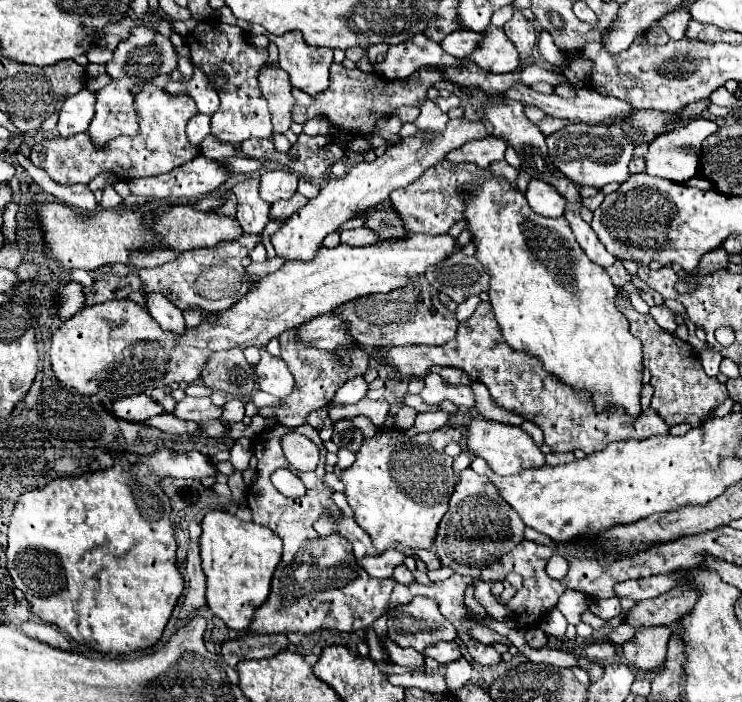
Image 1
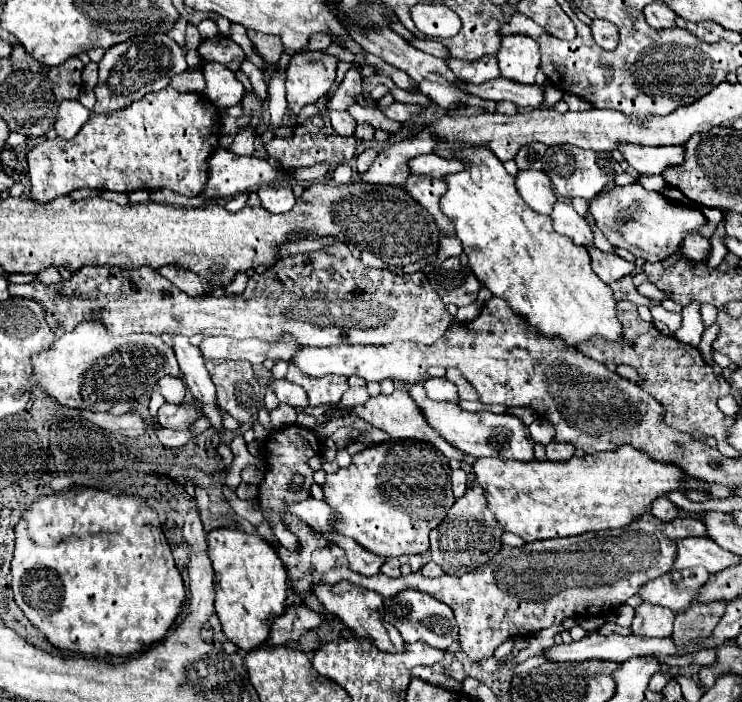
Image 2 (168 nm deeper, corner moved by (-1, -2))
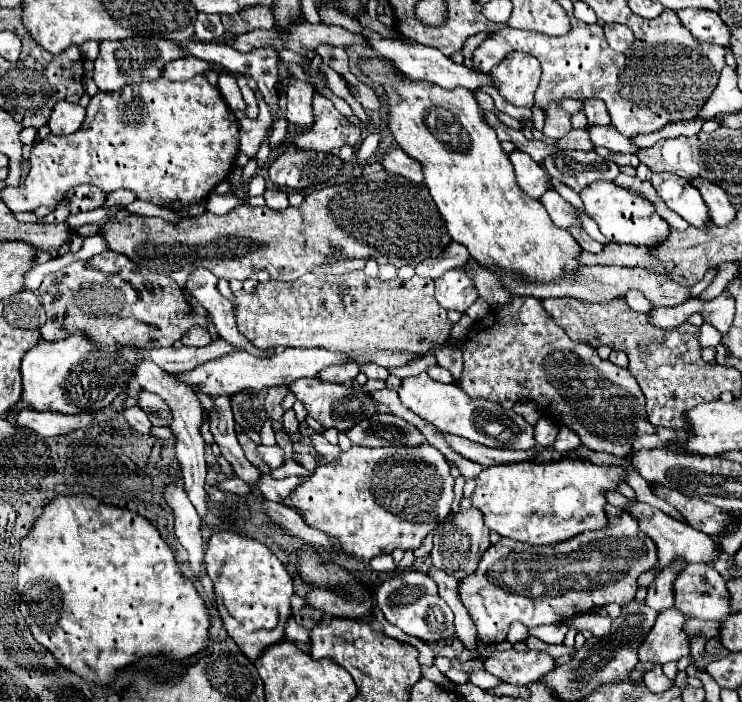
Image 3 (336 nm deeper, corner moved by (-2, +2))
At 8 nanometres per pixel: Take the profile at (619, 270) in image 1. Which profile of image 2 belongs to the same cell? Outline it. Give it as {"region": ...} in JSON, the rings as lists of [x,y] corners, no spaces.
{"region":[[[586,246],[586,248],[590,254],[590,260],[592,260],[592,270],[606,284],[620,280],[626,274],[632,274],[635,267],[634,263],[622,260],[620,256],[612,254],[612,252],[602,252],[596,246]]]}

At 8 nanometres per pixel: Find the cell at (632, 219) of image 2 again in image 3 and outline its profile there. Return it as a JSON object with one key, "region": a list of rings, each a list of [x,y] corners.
{"region":[[[595,182],[587,186],[581,194],[581,200],[585,204],[585,212],[597,222],[599,230],[605,234],[609,242],[617,244],[635,244],[635,246],[645,246],[645,248],[655,248],[663,240],[667,240],[671,228],[669,224],[657,214],[655,204],[649,202],[647,198],[617,186],[615,182]]]}

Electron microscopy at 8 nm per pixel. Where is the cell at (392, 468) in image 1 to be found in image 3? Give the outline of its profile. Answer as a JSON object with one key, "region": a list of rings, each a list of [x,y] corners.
{"region":[[[425,444],[425,452],[419,454],[433,454],[435,462],[399,462],[399,460],[385,460],[385,452],[389,454],[407,454],[405,448],[397,450],[385,450],[385,448],[363,448],[363,446],[351,446],[347,452],[341,452],[341,456],[333,462],[317,466],[311,478],[307,478],[293,494],[285,500],[285,504],[295,506],[299,514],[311,524],[313,528],[319,528],[327,532],[329,536],[337,538],[343,546],[343,550],[349,556],[355,556],[359,560],[373,560],[381,554],[391,554],[395,548],[401,550],[417,550],[423,542],[423,538],[435,530],[435,526],[447,518],[451,512],[453,502],[453,476],[451,466],[445,460],[445,456]]]}

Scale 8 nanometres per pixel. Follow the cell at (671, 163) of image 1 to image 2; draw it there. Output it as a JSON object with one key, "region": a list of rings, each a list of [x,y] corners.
{"region":[[[618,144],[624,160],[640,174],[662,174],[668,166],[678,166],[684,160],[682,146],[638,146]]]}

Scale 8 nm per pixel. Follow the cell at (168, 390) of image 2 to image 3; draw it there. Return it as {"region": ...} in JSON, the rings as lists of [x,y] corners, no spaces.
{"region":[[[141,360],[137,362],[135,368],[135,380],[141,388],[147,388],[149,392],[161,396],[167,406],[173,412],[173,420],[171,420],[171,430],[175,434],[175,450],[177,450],[177,460],[183,466],[183,482],[185,482],[185,492],[191,500],[191,504],[195,506],[195,510],[199,512],[201,518],[205,518],[207,514],[207,492],[205,492],[205,472],[207,472],[207,464],[205,464],[205,442],[199,434],[199,428],[203,424],[203,408],[201,402],[197,400],[195,392],[191,392],[191,388],[187,388],[187,384],[179,384],[179,380],[175,380],[173,374],[163,372],[163,368],[159,368],[157,364],[151,364],[151,360]]]}

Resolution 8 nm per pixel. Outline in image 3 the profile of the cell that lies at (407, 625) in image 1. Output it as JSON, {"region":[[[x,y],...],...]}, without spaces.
{"region":[[[405,572],[405,574],[399,574],[399,576],[385,580],[375,590],[375,602],[377,602],[379,610],[385,614],[387,622],[399,626],[405,634],[415,636],[423,642],[433,644],[439,640],[447,640],[455,634],[451,608],[439,596],[437,584],[423,572]]]}

